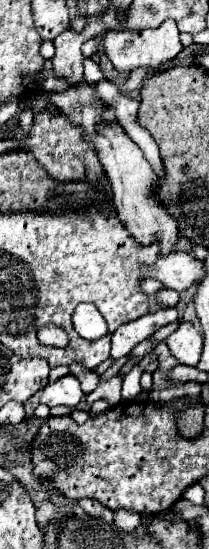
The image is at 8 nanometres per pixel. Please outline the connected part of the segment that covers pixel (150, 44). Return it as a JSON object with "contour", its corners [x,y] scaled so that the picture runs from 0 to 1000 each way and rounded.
{"contour":[[[785,36],[785,44],[746,55],[660,55],[660,58],[526,55],[498,66],[498,87],[507,87],[507,98],[526,102],[526,113],[545,117],[545,124],[565,131],[622,131],[670,120],[737,128],[737,124],[766,124],[775,117],[833,109],[880,91],[880,84],[861,80],[852,51],[842,51],[833,36]]]}

